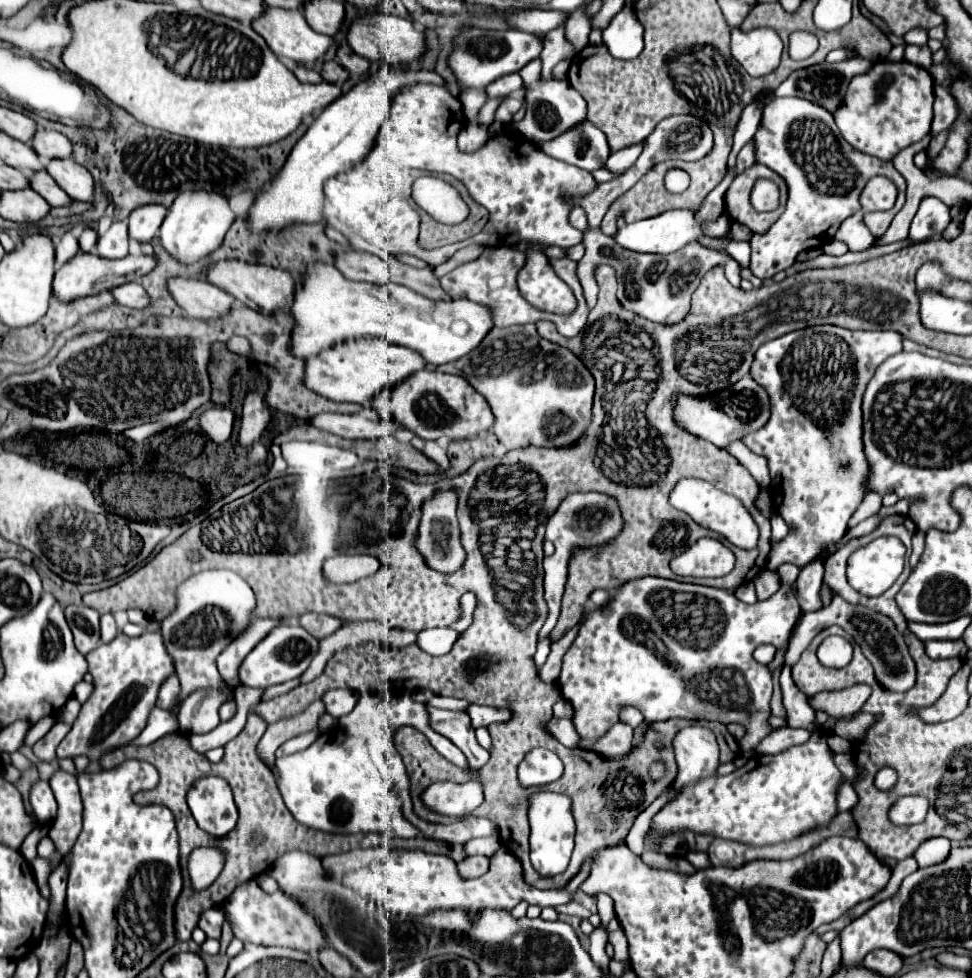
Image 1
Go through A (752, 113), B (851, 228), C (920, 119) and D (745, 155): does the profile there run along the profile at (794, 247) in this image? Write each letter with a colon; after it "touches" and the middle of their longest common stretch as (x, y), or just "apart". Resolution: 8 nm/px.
A: touches (760, 120)
B: touches (867, 227)
C: touches (850, 143)
D: touches (754, 150)

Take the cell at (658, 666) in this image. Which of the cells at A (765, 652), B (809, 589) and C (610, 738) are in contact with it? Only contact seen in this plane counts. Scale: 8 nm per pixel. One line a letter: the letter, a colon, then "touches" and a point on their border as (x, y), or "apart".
A: touches (756, 648)
B: touches (796, 599)
C: touches (603, 733)

